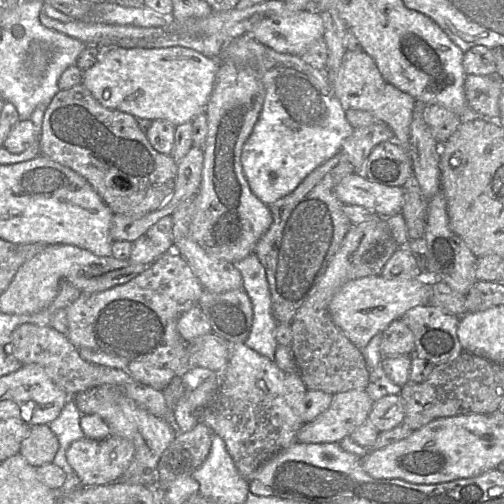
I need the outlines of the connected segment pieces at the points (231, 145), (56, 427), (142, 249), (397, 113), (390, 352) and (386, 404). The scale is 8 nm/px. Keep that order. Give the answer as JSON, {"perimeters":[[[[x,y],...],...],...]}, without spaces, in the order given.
{"perimeters":[[[[219,58],[213,90],[205,109],[208,132],[203,146],[202,181],[191,208],[190,234],[210,257],[230,263],[236,263],[252,254],[256,243],[273,221],[269,207],[252,192],[241,162],[243,146],[259,118],[264,98],[264,87],[251,69],[237,67],[232,62]]],[[[68,400],[60,415],[48,425],[59,441],[59,448],[53,463],[63,469],[67,475],[73,475],[73,469],[67,461],[66,452],[70,444],[85,437],[80,426],[82,413],[73,400]]],[[[171,216],[158,220],[133,243],[129,260],[149,265],[163,254],[173,250],[173,221]]],[[[346,51],[330,85],[334,96],[344,110],[353,109],[370,113],[377,121],[386,124],[392,130],[394,141],[407,151],[416,101],[409,94],[386,82],[374,60],[366,52]]],[[[401,319],[394,320],[381,334],[382,358],[410,355],[413,347],[413,333]]],[[[386,395],[374,401],[368,419],[378,432],[401,425],[404,420],[404,409],[400,395]]]]}

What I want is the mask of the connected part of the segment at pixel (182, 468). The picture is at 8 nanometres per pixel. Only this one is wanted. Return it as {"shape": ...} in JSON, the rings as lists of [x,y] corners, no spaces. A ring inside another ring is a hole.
{"shape":[[[200,421],[191,431],[177,434],[159,459],[157,484],[192,475],[206,460],[213,435],[213,431]]]}

